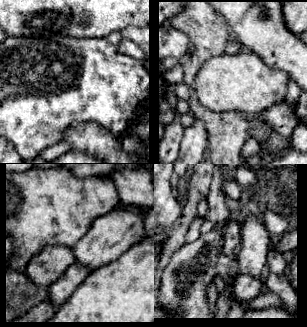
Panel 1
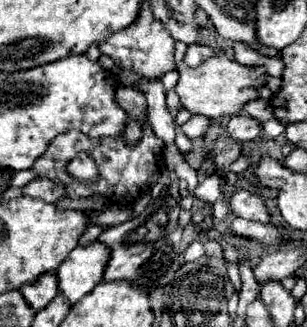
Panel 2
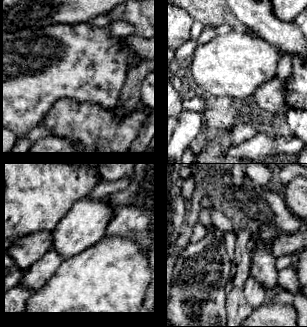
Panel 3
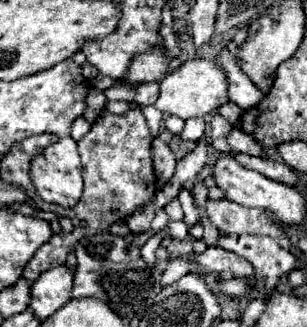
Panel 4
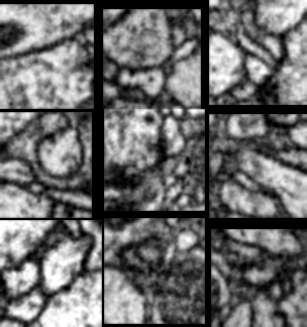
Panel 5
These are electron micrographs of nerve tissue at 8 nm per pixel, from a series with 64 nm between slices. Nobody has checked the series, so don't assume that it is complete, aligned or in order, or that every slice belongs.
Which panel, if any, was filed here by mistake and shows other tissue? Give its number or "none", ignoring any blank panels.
none

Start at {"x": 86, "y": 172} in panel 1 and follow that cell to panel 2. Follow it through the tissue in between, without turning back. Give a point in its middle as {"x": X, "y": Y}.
{"x": 43, "y": 189}

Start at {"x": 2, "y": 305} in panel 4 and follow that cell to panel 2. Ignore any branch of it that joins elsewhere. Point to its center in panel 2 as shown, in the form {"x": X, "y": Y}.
{"x": 38, "y": 294}

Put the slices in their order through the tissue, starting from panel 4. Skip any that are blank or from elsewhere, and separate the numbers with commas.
4, 5, 2, 3, 1

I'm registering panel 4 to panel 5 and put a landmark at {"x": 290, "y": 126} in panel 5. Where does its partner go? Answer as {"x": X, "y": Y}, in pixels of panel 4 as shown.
{"x": 279, "y": 145}

